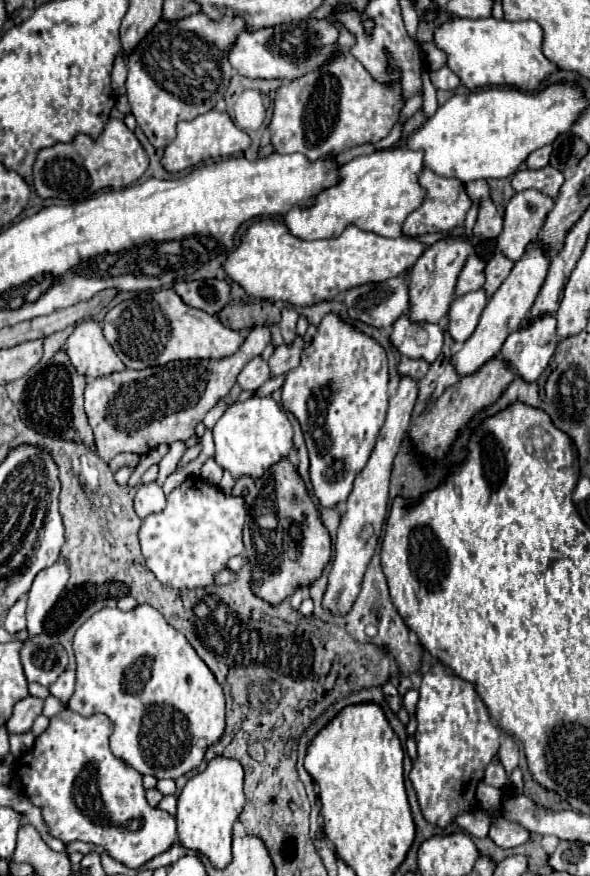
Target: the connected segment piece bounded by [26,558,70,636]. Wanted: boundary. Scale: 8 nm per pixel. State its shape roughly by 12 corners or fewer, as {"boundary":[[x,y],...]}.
{"boundary":[[62,558],[40,570],[28,592],[30,636],[58,600],[70,566]]}

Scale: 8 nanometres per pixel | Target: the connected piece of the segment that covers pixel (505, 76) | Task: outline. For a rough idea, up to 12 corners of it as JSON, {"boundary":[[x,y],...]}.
{"boundary":[[450,18],[434,44],[470,90],[556,70],[534,20]]}

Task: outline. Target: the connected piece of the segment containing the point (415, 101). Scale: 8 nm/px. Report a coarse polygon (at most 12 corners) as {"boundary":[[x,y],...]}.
{"boundary":[[422,96],[410,98],[400,110],[398,122],[406,122],[408,118],[420,110]]}

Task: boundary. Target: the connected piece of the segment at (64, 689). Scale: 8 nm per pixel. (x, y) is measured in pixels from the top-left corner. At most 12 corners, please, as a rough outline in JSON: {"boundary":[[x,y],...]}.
{"boundary":[[64,670],[48,690],[66,704],[74,692],[74,672]]}

